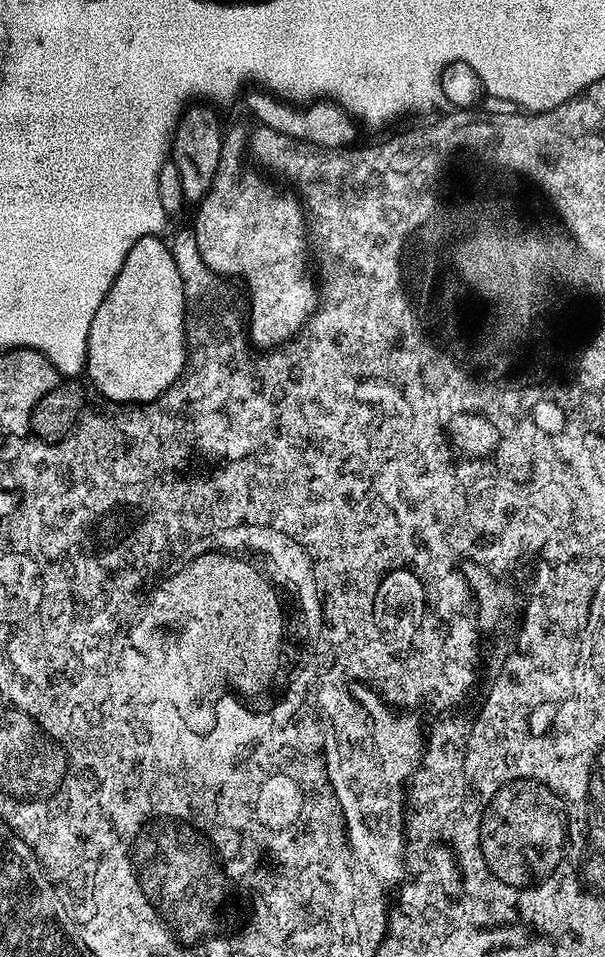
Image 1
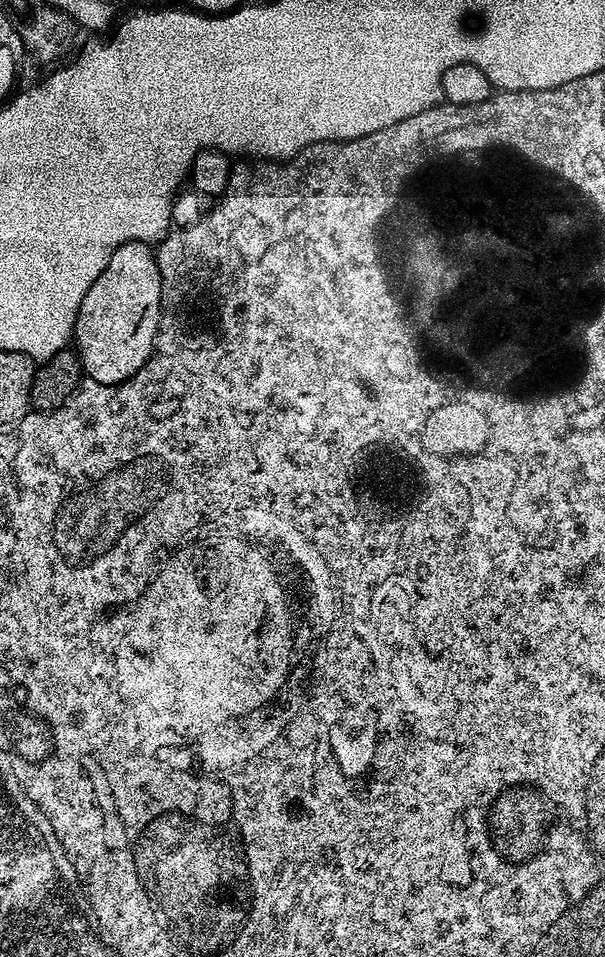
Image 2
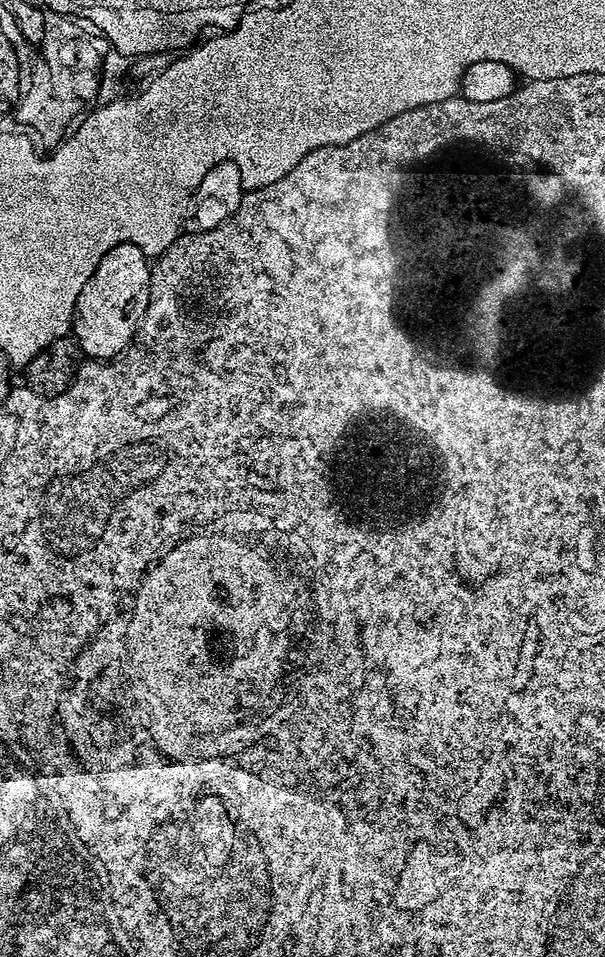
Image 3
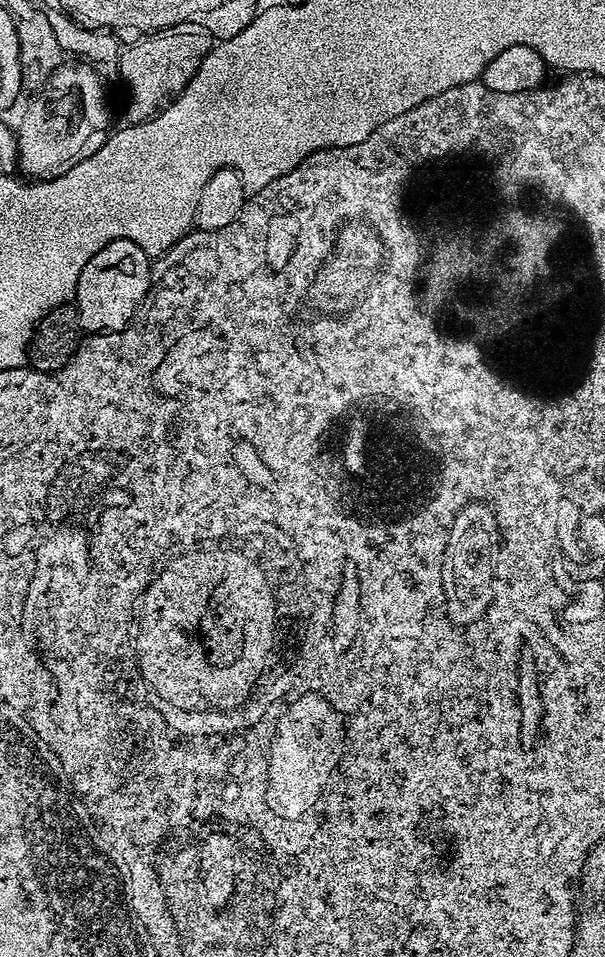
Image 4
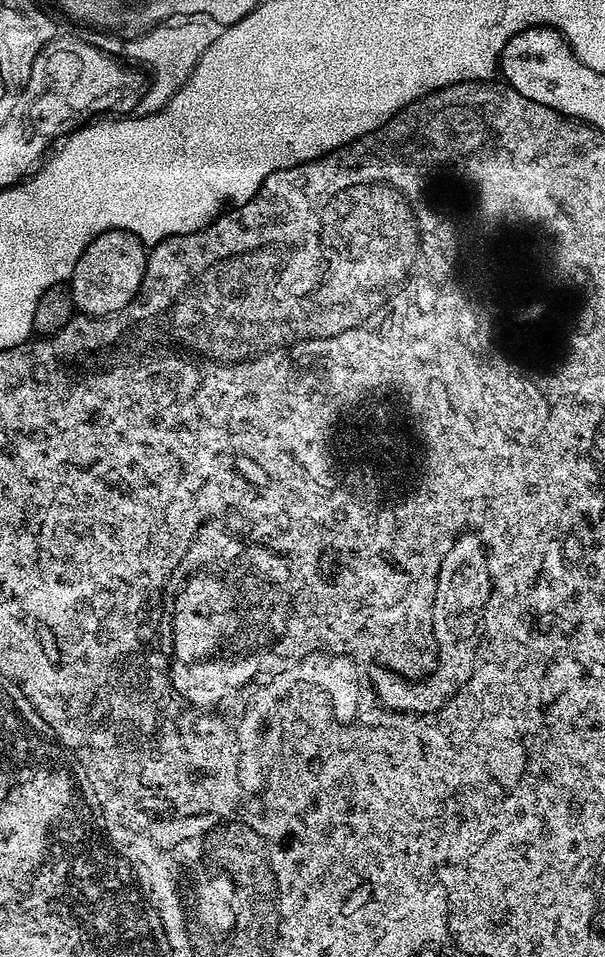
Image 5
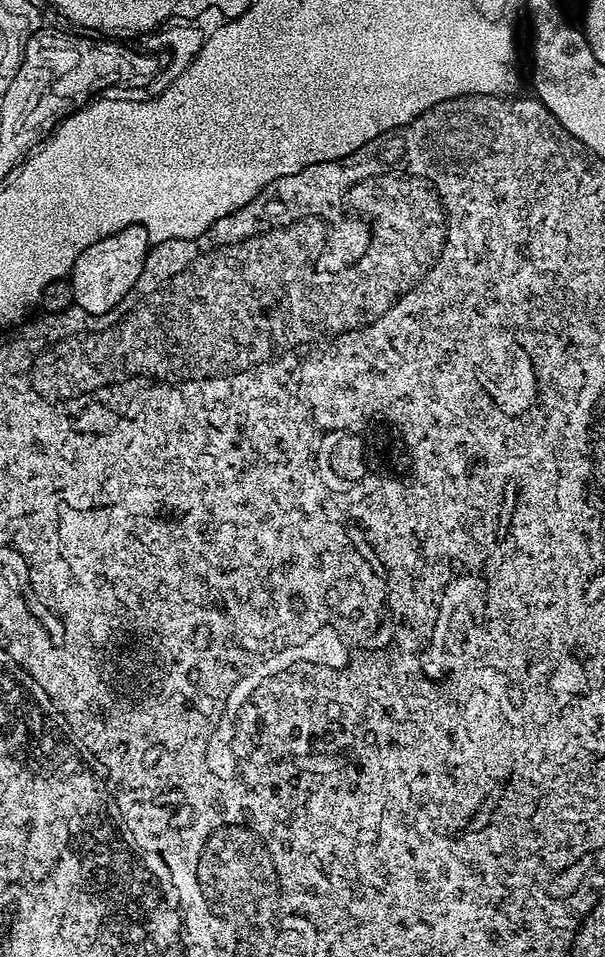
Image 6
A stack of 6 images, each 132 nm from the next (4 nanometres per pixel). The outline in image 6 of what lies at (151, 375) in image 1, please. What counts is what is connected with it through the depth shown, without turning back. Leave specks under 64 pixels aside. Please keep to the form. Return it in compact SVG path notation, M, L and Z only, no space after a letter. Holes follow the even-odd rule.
M128 224L122 230L94 242L94 246L86 246L86 250L78 254L70 273L73 305L95 316L114 310L114 306L130 294L134 282L138 282L149 247L148 235L140 224Z

